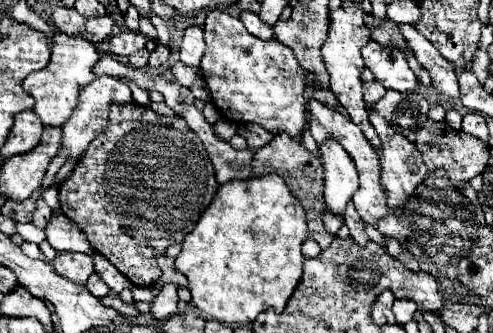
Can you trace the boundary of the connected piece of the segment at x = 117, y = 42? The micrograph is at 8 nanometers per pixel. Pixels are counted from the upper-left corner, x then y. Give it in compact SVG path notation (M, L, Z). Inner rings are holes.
M122 30L120 34L114 34L110 38L110 46L108 52L112 56L130 56L132 52L140 50L146 46L146 42L150 37L145 36L142 32L130 32L130 30Z

